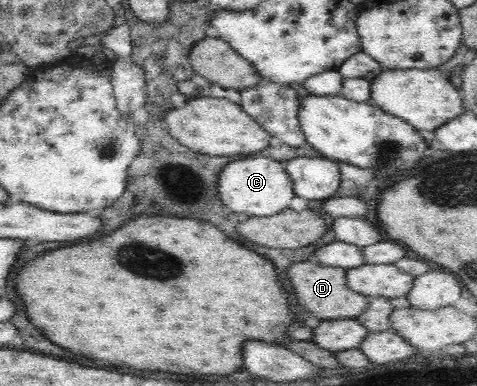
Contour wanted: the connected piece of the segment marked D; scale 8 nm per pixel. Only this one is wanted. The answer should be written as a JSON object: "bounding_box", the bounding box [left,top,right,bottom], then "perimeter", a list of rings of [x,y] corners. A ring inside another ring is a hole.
{"bounding_box":[288,261,371,319],"perimeter":[[[310,261],[295,262],[288,272],[288,280],[295,290],[295,297],[306,314],[326,319],[355,319],[368,308],[371,296],[360,294],[347,285],[347,269],[325,264],[312,264]]]}

